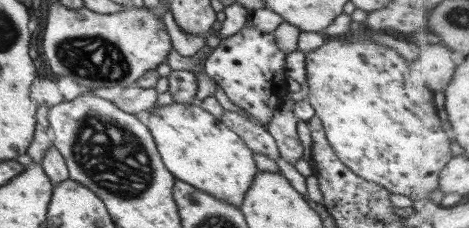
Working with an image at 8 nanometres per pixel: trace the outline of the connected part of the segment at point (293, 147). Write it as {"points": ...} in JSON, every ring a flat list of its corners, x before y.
{"points":[[284,98,273,110,271,120,265,125,266,130,276,143,278,154,293,165,301,158,303,147,297,137,295,125,297,117,292,113,292,106,295,101]]}

